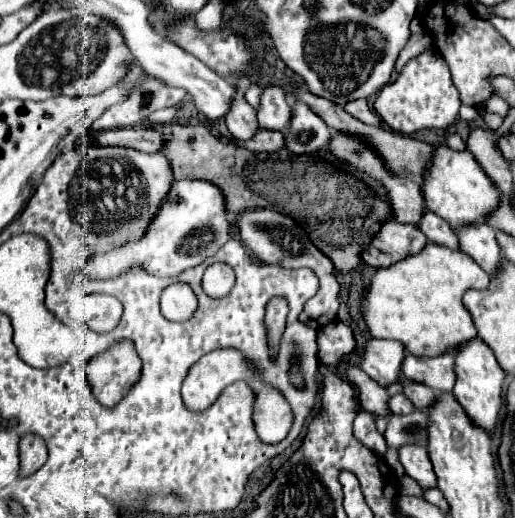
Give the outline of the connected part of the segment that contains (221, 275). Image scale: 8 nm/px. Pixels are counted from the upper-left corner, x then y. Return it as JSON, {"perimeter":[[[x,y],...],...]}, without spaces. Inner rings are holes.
{"perimeter":[[[213,263],[203,275],[203,289],[213,298],[222,298],[229,294],[235,285],[235,273],[227,263]]]}

